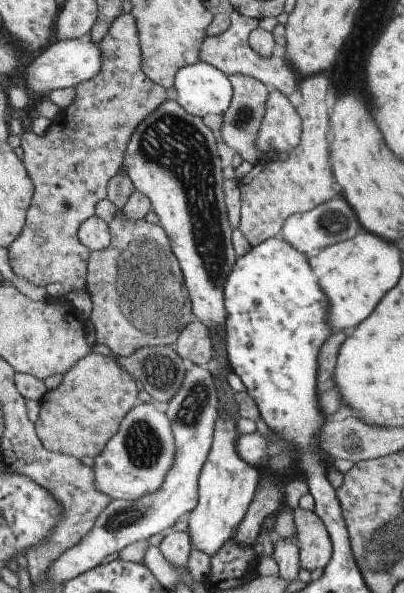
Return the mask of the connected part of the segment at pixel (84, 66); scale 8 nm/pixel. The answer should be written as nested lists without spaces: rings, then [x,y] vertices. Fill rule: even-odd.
[[[90,34],[74,40],[57,40],[40,52],[26,71],[28,90],[47,95],[61,88],[74,88],[79,83],[93,79],[102,68],[102,51]]]

